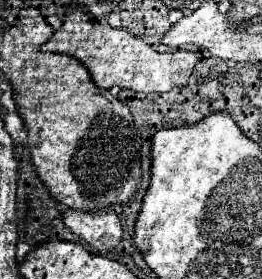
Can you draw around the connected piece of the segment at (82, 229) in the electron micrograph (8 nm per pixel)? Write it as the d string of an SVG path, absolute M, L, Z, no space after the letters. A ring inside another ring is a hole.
M103 208L99 212L73 212L63 210L63 222L71 232L79 234L94 250L105 252L121 242L121 224L113 208Z

